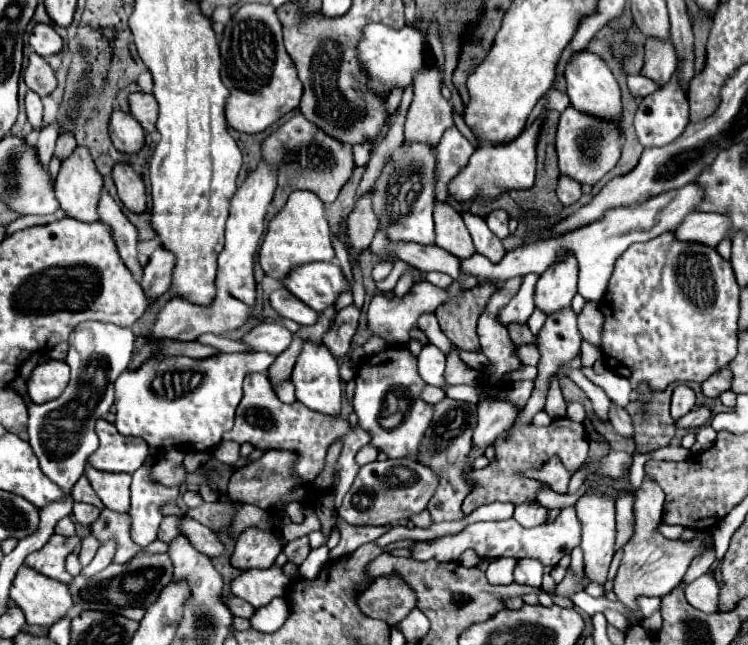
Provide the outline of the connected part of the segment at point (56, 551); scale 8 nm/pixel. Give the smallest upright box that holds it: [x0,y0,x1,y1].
[25,534,81,584]

